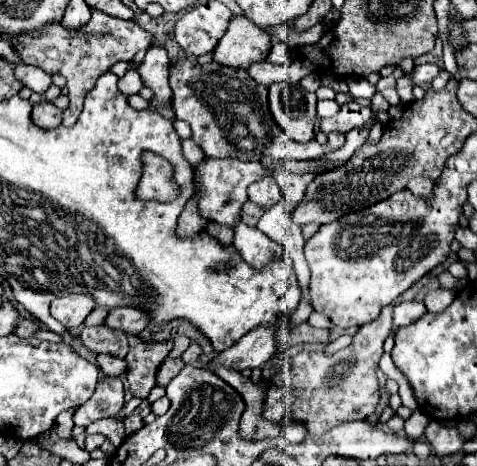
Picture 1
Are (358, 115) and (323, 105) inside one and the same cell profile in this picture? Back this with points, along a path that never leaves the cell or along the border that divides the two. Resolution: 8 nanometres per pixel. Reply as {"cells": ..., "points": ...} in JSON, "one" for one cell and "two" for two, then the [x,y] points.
{"cells":"two","points":[[322,119],[331,118],[332,116],[335,116],[340,111],[340,105]]}

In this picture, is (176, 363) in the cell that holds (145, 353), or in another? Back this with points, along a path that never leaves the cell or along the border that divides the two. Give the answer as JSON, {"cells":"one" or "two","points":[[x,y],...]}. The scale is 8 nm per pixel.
{"cells":"two","points":[[157,385],[156,376],[158,370],[160,369],[162,362],[164,362],[164,360],[169,355]]}

